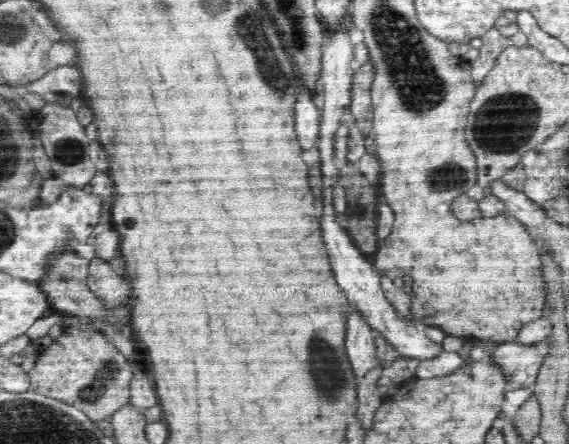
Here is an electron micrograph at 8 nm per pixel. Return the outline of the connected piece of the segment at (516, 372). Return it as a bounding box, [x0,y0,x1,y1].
[489,340,550,390]

